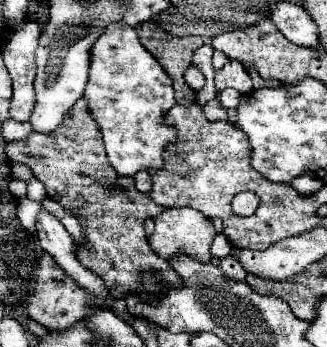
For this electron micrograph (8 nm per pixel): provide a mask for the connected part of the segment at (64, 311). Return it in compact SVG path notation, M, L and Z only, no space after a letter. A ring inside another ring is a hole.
M44 255L36 277L36 289L28 303L30 317L50 331L64 331L76 321L82 321L86 315L90 315L92 305L98 305L98 303L84 289L80 289L70 277L66 277L62 269L56 265L56 261L52 261L52 257Z

